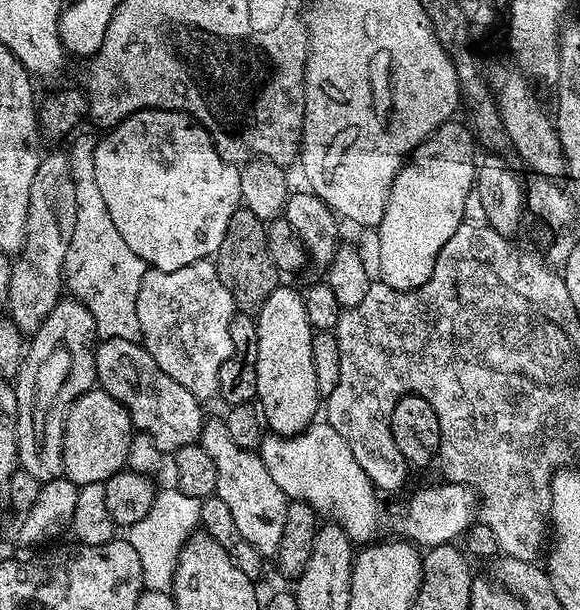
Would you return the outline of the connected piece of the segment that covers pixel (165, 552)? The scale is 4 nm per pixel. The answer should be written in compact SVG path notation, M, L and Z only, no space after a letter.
M175 486L160 489L148 515L128 529L127 540L141 559L144 589L170 591L175 580L176 568L179 566L180 552L200 525L201 502L202 499L186 496Z

